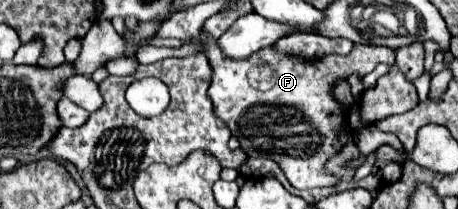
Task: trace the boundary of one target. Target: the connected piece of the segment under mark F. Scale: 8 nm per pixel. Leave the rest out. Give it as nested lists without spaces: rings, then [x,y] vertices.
[[[202,32],[200,38],[206,42],[204,54],[214,68],[208,88],[214,114],[228,124],[240,148],[250,158],[276,160],[290,184],[300,190],[334,186],[338,180],[324,172],[324,162],[344,144],[338,132],[344,128],[346,116],[340,102],[330,96],[330,88],[342,76],[354,72],[364,76],[380,62],[394,64],[394,52],[384,46],[354,44],[348,56],[300,62],[300,58],[288,58],[288,54],[276,54],[276,50],[264,48],[246,60],[230,60],[216,50],[216,40],[210,34]]]

